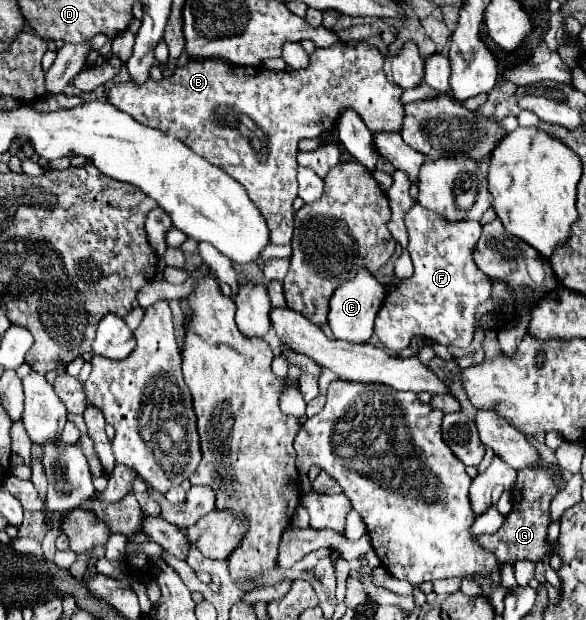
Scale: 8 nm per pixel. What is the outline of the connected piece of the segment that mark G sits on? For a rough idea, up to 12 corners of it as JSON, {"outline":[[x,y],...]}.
{"outline":[[525,468],[511,488],[513,510],[479,544],[499,560],[539,562],[549,504],[559,492],[545,468]]}

